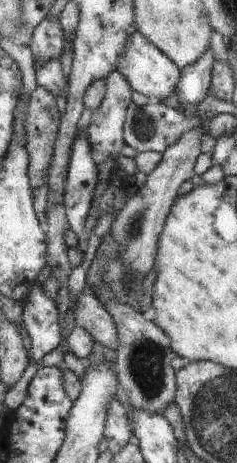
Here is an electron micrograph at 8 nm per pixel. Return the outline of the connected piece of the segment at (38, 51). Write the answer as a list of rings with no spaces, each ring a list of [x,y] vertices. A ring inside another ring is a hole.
[[[46,17],[32,35],[32,58],[35,62],[50,62],[60,58],[66,39],[64,29],[58,20]]]

